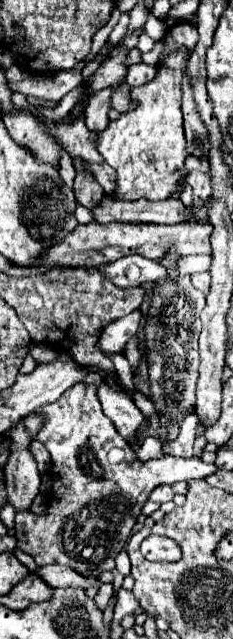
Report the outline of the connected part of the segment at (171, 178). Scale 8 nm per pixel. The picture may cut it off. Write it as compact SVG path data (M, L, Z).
M188 49L172 51L158 67L156 77L142 87L132 87L134 109L122 113L120 119L110 121L108 127L98 135L98 151L104 155L106 163L118 173L118 189L114 197L120 199L168 199L178 191L178 181L184 179L184 159L186 141L182 129L182 65L188 59Z

